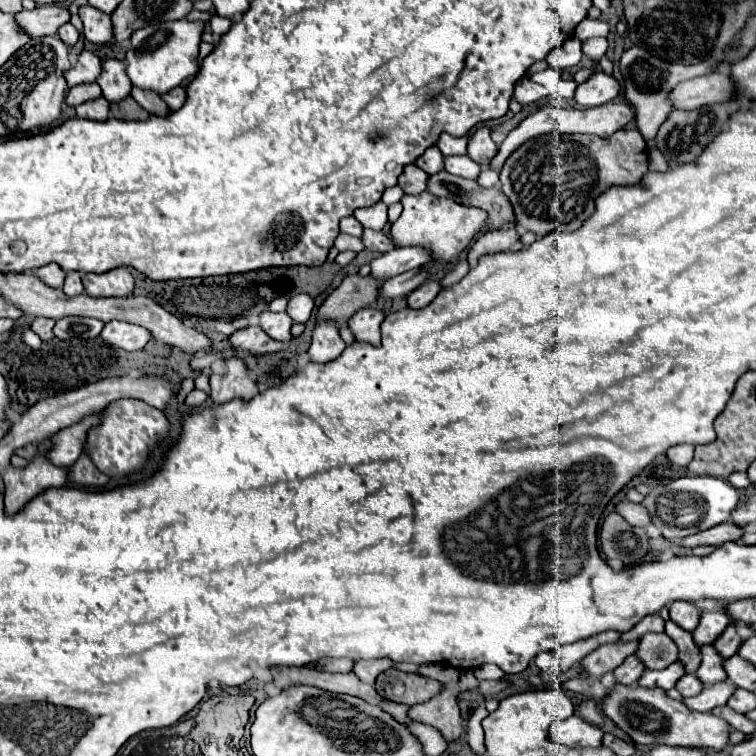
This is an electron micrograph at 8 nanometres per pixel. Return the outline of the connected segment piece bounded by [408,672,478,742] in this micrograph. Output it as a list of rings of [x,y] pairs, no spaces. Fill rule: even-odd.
[[[464,672],[456,686],[446,686],[428,702],[410,706],[408,718],[436,728],[448,742],[458,740],[466,732],[466,726],[464,726],[464,720],[456,706],[456,694],[474,690],[476,686],[478,686],[478,680],[474,678],[474,674]]]

